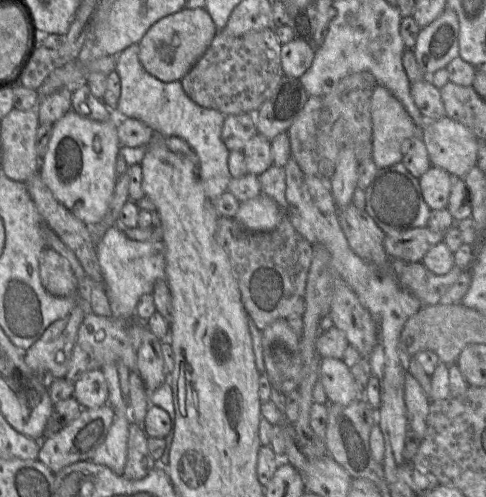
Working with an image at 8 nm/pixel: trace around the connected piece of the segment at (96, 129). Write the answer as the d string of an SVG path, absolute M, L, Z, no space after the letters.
M74 110L66 113L54 125L39 174L54 197L76 218L87 226L94 226L106 215L115 184L115 166L121 148L117 125L118 117L99 122L84 118Z

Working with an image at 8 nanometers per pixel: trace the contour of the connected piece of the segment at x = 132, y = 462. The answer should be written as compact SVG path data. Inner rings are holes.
M131 422L127 442L127 462L123 477L128 480L141 480L156 466L147 448L148 436L143 426Z

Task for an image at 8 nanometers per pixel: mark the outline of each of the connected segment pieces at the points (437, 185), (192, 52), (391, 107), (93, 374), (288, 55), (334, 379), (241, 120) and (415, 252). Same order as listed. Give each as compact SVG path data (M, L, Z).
M431 166L419 178L423 198L431 210L447 208L453 179L449 173L436 166Z
M204 8L181 10L155 22L139 42L143 68L162 82L180 81L203 56L218 29Z
M377 85L371 98L372 117L372 159L377 168L384 168L402 162L402 143L410 138L420 136L418 128L401 102L385 87Z
M101 370L86 372L74 383L73 398L83 409L98 408L108 402L108 387Z
M294 39L281 46L284 75L300 78L312 65L315 48L311 43Z
M321 358L319 381L326 392L328 403L347 405L364 398L350 368L341 359Z
M252 113L225 116L221 137L230 151L242 151L246 143L257 134L255 115Z
M425 227L386 235L383 244L392 260L419 263L432 247L443 241L443 238L444 233Z

